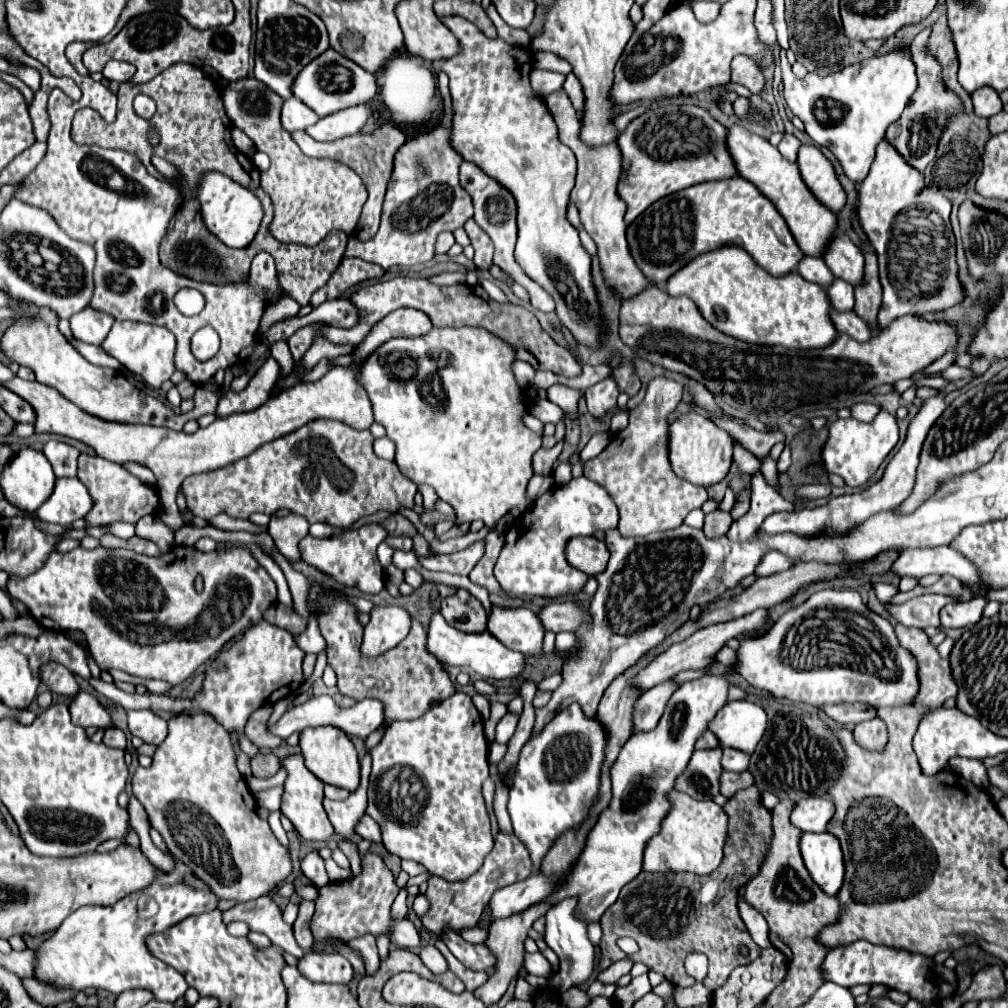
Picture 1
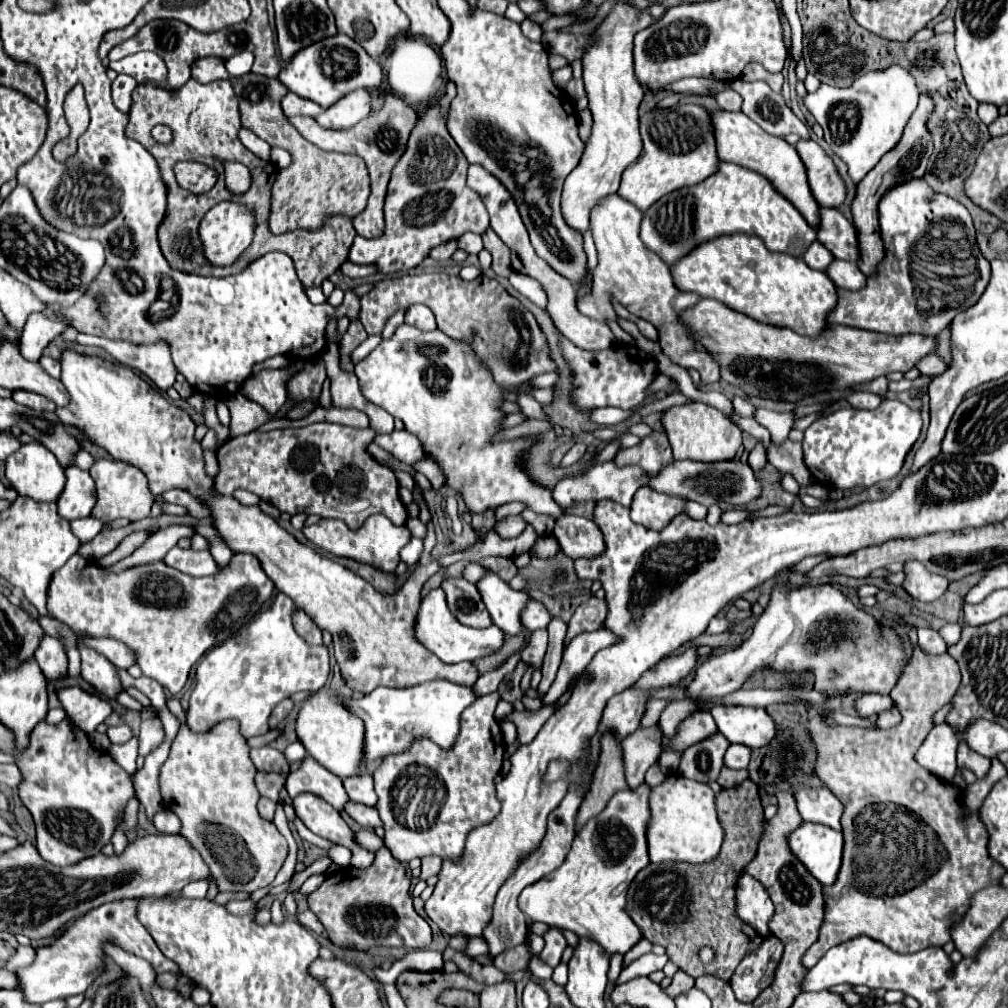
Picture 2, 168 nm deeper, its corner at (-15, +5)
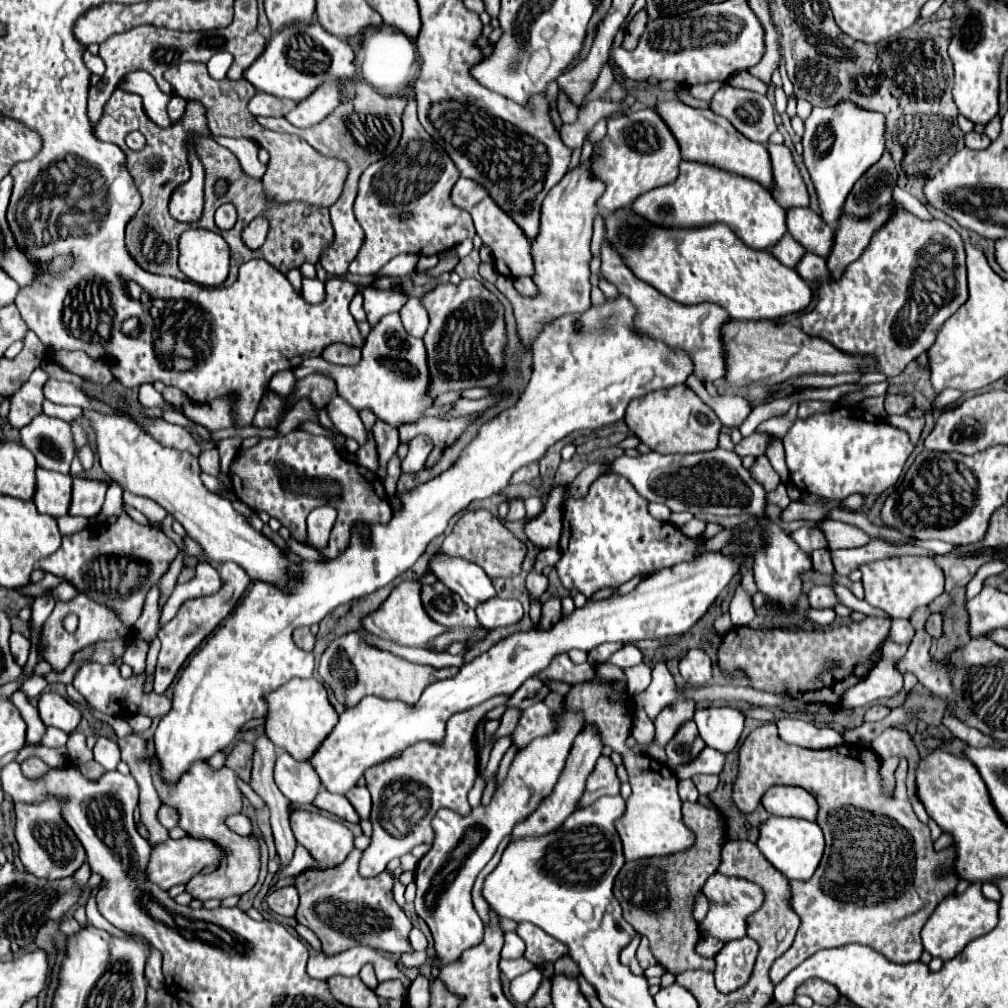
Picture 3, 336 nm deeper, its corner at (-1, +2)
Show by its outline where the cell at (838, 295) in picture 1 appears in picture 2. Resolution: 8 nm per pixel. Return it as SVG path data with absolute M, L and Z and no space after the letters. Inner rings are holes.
M831 261L831 265L825 271L829 275L829 279L841 287L841 289L849 289L849 291L857 291L859 287L863 287L863 283L867 281L867 277L859 271L857 263L853 261Z

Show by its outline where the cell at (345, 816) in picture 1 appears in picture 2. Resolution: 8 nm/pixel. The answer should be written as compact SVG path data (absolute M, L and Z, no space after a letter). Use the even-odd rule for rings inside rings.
M305 757L293 763L290 771L287 779L287 793L291 799L301 793L313 793L325 799L337 811L343 811L343 803L347 803L349 797L337 775L321 767L321 763L317 763L313 757Z

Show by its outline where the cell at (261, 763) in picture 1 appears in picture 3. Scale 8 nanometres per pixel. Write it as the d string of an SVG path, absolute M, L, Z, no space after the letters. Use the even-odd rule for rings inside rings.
M237 742L237 746L231 750L231 754L229 754L229 758L227 758L227 766L229 768L233 768L237 774L239 774L239 778L243 780L243 782L249 782L249 778L251 778L251 762L253 762L253 752L255 752L255 748L251 746L251 744L247 744L247 742Z

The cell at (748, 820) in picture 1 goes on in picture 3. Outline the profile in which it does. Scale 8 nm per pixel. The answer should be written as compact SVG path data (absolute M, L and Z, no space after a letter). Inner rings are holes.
M683 802L683 820L697 836L693 850L663 858L625 862L615 878L615 898L623 908L623 918L637 934L649 938L651 952L665 970L673 974L681 974L685 970L713 972L715 960L697 954L701 930L693 918L693 902L697 894L701 894L707 878L715 874L721 864L721 850L727 840L725 816L719 808L711 808L701 802Z

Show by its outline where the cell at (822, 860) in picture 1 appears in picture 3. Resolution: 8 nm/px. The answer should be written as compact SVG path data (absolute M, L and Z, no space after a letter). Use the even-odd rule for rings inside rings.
M771 816L759 828L757 846L763 852L763 856L789 880L809 880L823 858L825 838L823 838L823 830L815 822L801 820L801 818Z

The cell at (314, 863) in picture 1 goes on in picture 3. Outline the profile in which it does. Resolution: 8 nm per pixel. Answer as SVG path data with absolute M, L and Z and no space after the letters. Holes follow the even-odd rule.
M283 886L283 888L277 888L275 892L271 892L267 896L267 902L269 902L269 908L281 916L295 916L295 910L299 906L299 894L297 894L297 888L293 886Z

